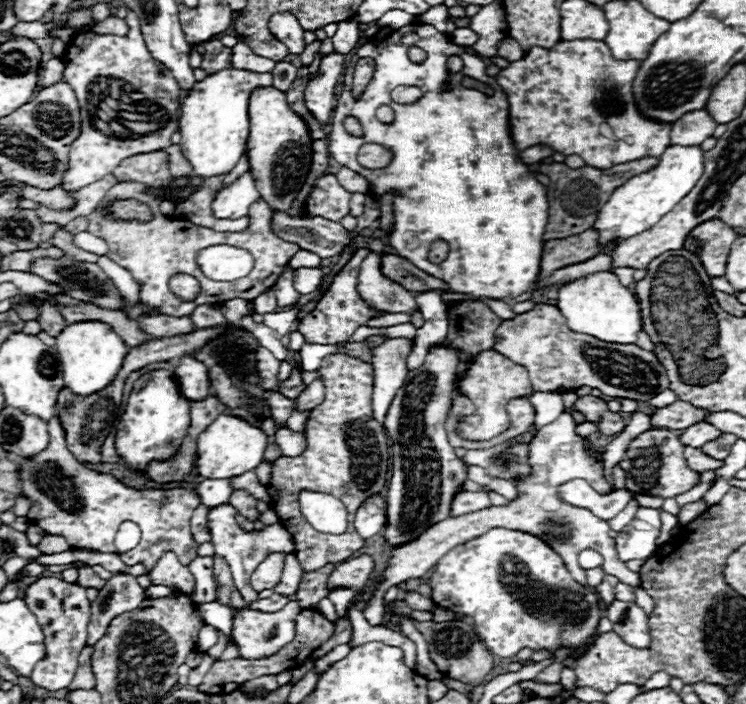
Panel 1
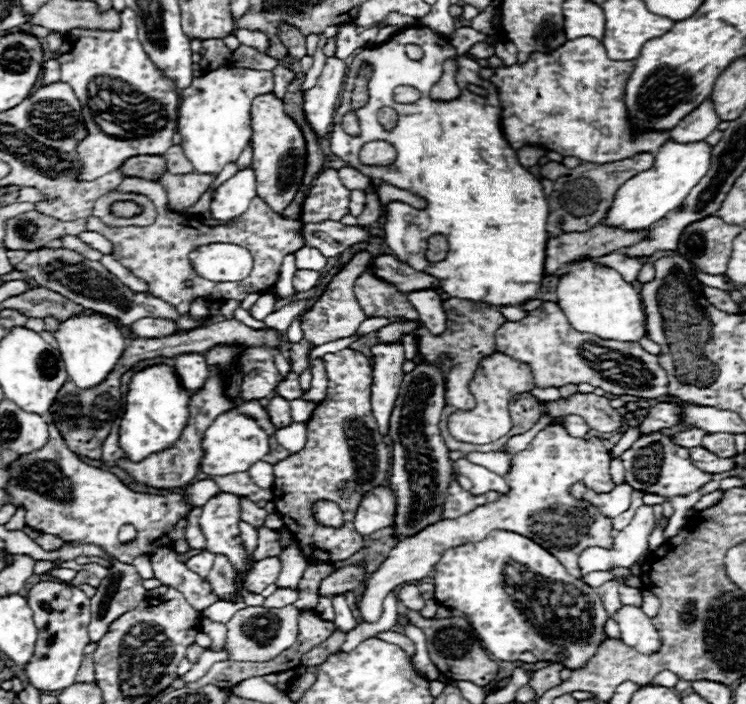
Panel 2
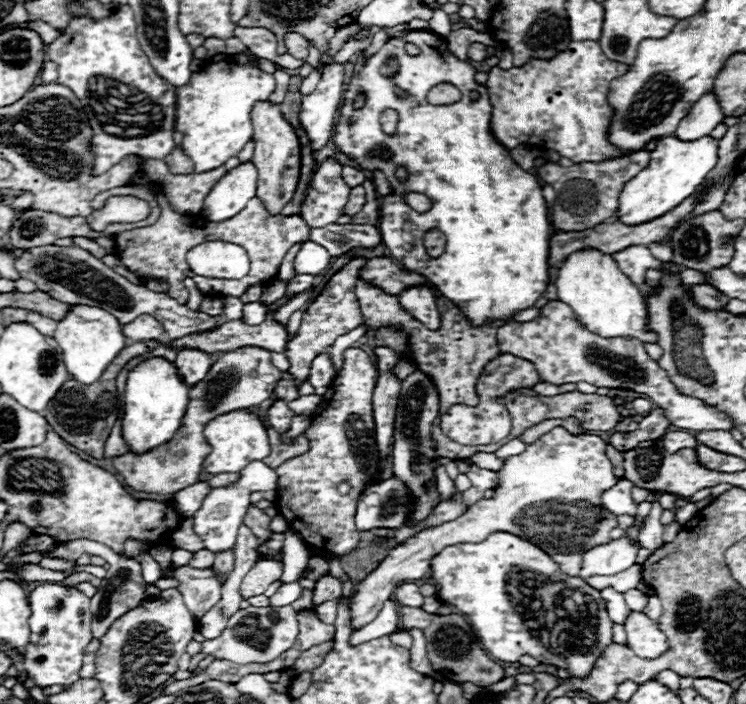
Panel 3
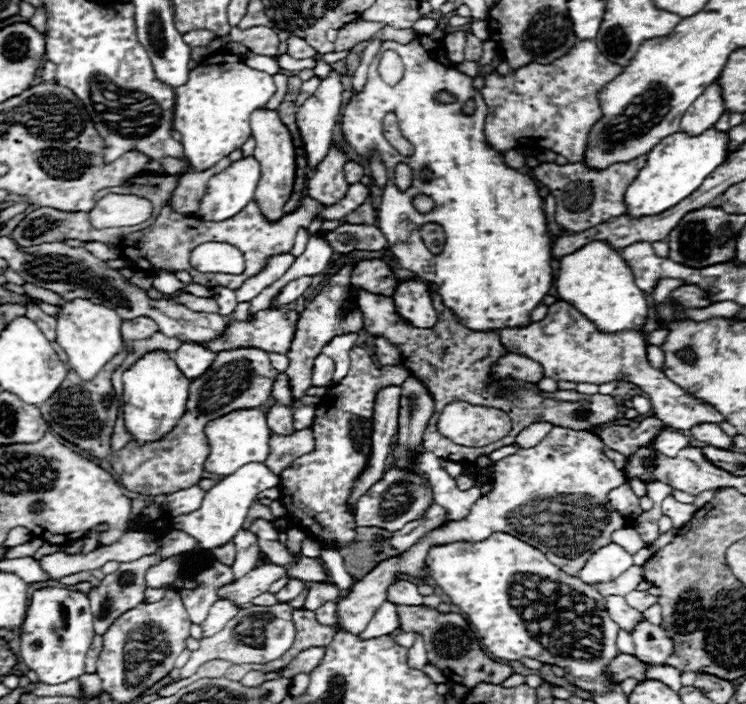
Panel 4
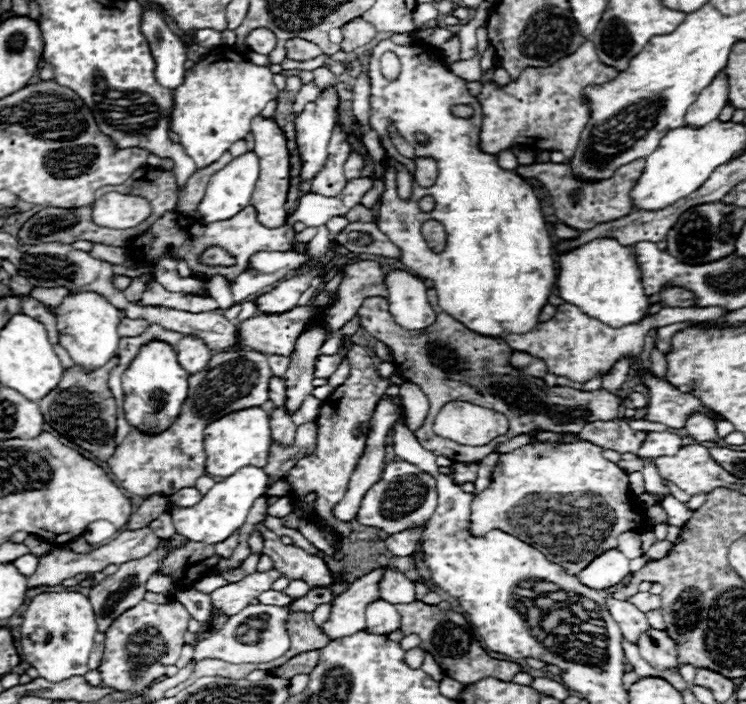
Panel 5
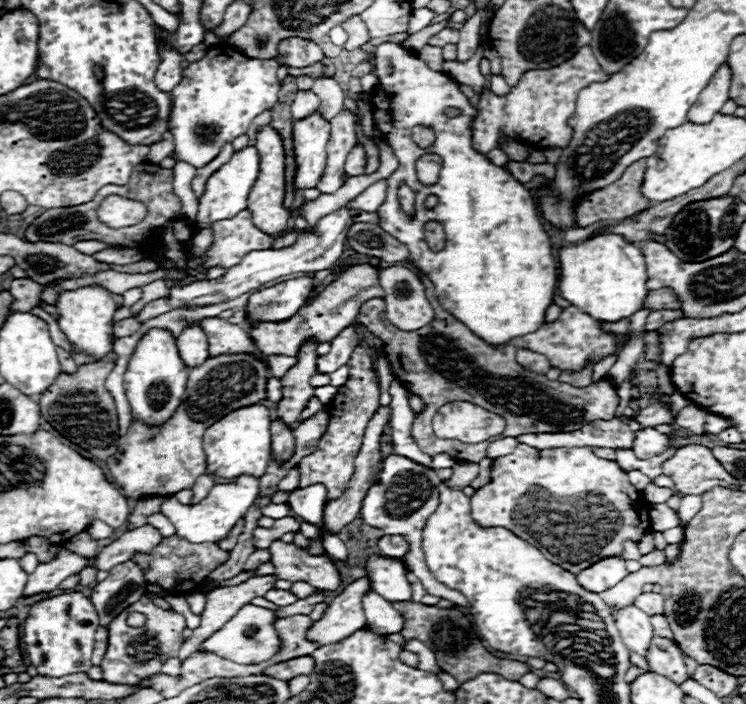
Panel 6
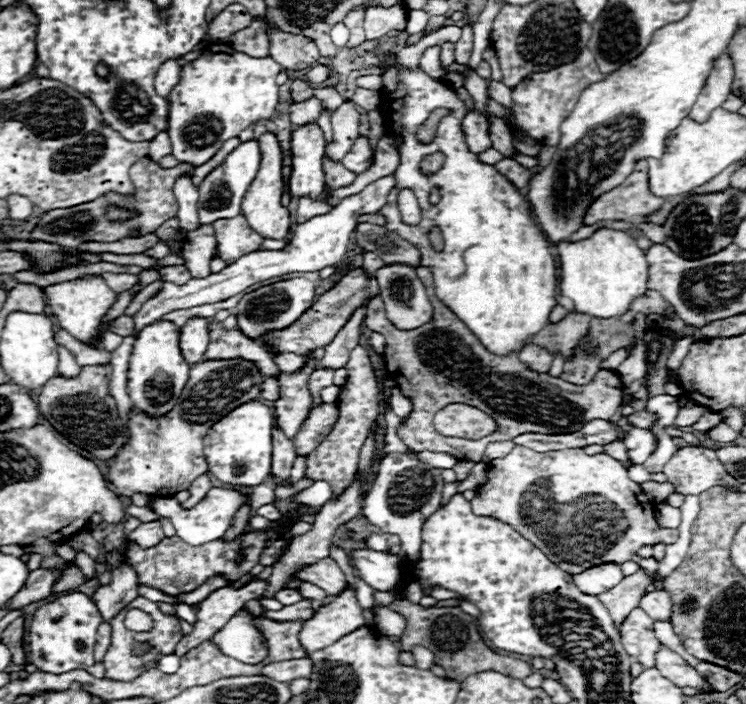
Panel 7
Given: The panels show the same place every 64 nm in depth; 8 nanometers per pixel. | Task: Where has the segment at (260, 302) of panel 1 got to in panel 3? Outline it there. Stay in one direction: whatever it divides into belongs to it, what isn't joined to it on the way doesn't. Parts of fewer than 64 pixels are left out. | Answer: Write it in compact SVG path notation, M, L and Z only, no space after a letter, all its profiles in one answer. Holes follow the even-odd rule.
M250 302L248 306L244 306L244 322L246 324L260 324L260 322L264 322L268 312L270 312L270 306L266 306L262 302Z

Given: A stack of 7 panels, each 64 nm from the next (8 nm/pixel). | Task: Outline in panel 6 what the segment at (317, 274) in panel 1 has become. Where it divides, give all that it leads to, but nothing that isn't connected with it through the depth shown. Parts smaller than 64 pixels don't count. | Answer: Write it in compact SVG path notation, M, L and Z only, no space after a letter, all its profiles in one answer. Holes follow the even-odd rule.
M310 276L292 278L272 288L260 290L252 294L250 302L246 304L248 316L250 320L266 320L266 322L286 320L308 302L310 290L312 290Z

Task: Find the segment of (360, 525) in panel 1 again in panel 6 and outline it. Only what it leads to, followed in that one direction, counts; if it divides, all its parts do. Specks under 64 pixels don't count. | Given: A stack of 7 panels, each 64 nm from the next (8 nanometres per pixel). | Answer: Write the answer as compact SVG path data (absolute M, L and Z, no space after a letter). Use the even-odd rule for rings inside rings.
M390 454L388 458L384 458L378 480L368 490L368 494L366 494L364 502L362 502L360 516L362 516L364 524L380 528L380 530L384 530L384 534L402 534L402 536L406 536L406 540L410 542L410 550L404 556L404 560L406 560L410 572L422 582L426 592L434 594L434 596L440 596L440 598L446 598L446 600L454 602L456 606L466 608L468 606L466 598L462 594L456 594L456 590L446 590L444 584L436 582L432 578L430 570L426 568L426 562L424 562L422 528L424 528L426 520L430 518L430 514L434 514L436 508L438 508L438 502L440 502L438 500L440 498L438 486L440 486L440 478L438 478L436 470L424 468L424 466L420 466L420 464L416 464L416 462L408 460L408 458Z

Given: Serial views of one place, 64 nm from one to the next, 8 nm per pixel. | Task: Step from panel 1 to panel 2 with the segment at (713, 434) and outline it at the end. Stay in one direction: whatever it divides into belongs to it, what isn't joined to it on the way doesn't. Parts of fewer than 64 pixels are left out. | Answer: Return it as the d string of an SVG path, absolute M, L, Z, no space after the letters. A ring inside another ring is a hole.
M688 428L686 432L680 432L674 436L674 442L684 446L684 448L696 448L696 446L702 446L702 440L704 436L710 434L706 430L700 430L700 428Z

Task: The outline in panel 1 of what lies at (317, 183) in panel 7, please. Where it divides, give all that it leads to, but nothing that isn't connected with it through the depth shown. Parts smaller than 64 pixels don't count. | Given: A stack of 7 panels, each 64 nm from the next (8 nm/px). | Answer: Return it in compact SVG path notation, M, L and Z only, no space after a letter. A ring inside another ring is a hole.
M332 52L326 54L320 62L320 70L318 74L308 82L306 86L306 106L308 110L314 114L314 118L322 124L326 124L336 108L336 90L338 90L338 82L344 74L344 64L346 64L346 56Z

